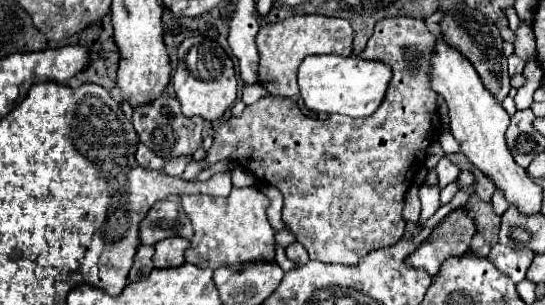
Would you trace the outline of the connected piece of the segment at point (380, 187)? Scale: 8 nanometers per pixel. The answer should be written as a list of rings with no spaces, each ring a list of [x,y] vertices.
[[[406,16],[384,18],[376,22],[374,34],[368,40],[364,52],[354,54],[360,60],[380,60],[392,68],[392,80],[388,84],[386,98],[372,116],[350,118],[332,114],[326,120],[308,118],[302,114],[294,98],[268,94],[256,104],[246,106],[240,118],[230,118],[216,130],[214,144],[206,152],[204,160],[194,160],[192,156],[170,158],[164,164],[164,172],[194,182],[204,168],[230,158],[250,170],[258,180],[276,186],[284,194],[282,220],[286,228],[296,236],[296,240],[308,250],[310,260],[354,266],[358,260],[362,260],[362,256],[378,248],[392,246],[402,238],[404,192],[412,186],[416,172],[424,166],[426,148],[436,142],[442,132],[436,108],[438,94],[430,88],[430,60],[434,56],[434,46],[436,36],[426,28],[422,20]]]

